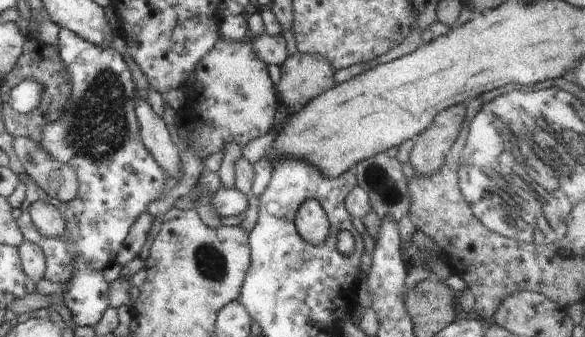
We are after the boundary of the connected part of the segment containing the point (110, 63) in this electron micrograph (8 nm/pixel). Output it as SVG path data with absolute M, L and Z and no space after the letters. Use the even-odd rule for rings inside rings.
M66 28L59 32L58 47L72 91L59 118L42 127L39 145L52 159L68 163L74 169L79 181L78 193L72 201L61 202L48 197L32 178L28 179L17 224L23 239L42 248L46 258L44 277L53 283L66 283L72 277L76 257L94 269L104 270L115 263L130 227L152 201L163 197L169 177L142 141L134 111L136 83L122 54L112 46L94 45ZM38 200L50 203L66 217L68 235L62 240L44 237L32 223L29 209Z

